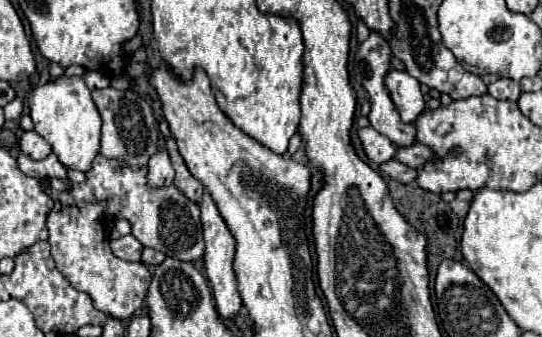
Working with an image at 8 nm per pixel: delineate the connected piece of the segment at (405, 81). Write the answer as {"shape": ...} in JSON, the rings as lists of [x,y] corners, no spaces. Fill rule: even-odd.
{"shape":[[[391,69],[385,75],[385,87],[387,87],[395,107],[399,109],[401,119],[405,123],[417,121],[417,117],[423,113],[423,107],[425,107],[421,83],[415,77],[411,77],[407,71]]]}

